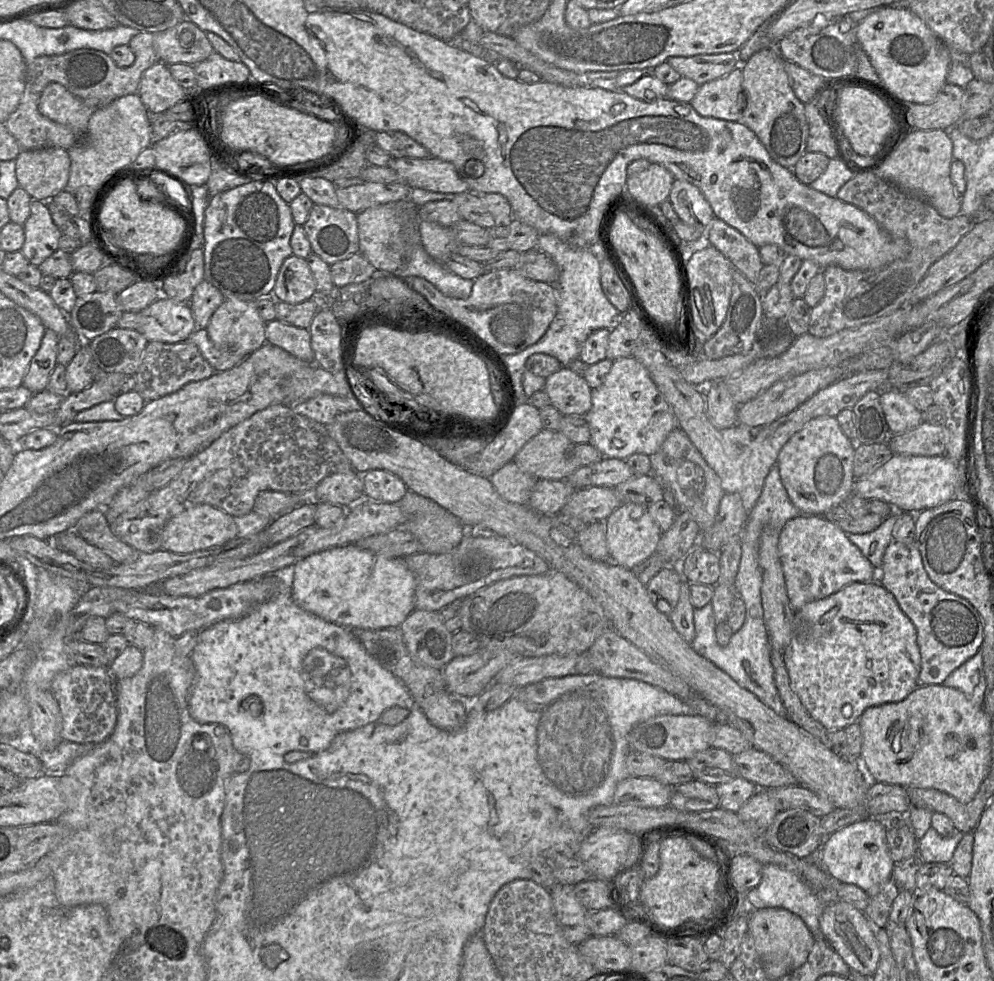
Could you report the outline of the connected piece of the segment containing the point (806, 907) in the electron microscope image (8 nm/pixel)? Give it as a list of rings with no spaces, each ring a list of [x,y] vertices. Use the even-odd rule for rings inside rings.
[[[764,864],[760,883],[746,892],[745,900],[750,910],[763,908],[784,908],[789,910],[803,920],[814,939],[825,940],[820,928],[820,917],[828,905],[840,899],[834,889],[812,891],[793,873],[773,864]]]

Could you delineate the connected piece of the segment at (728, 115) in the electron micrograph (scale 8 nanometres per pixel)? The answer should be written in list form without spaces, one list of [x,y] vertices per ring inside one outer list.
[[[738,66],[728,75],[700,85],[690,104],[701,116],[740,122],[746,106],[742,82]]]

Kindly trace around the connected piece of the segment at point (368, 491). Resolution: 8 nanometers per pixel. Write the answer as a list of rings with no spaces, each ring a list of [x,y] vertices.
[[[374,469],[362,474],[366,499],[398,504],[407,492],[405,483],[386,470]]]

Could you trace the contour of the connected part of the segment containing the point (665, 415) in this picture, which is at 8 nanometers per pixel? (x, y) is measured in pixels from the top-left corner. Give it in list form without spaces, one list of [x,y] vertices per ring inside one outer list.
[[[633,357],[613,361],[603,383],[591,390],[591,404],[591,409],[584,416],[591,434],[589,444],[594,446],[603,458],[625,460],[635,453],[651,456],[659,450],[667,435],[679,427],[671,407],[659,392],[647,369]]]

